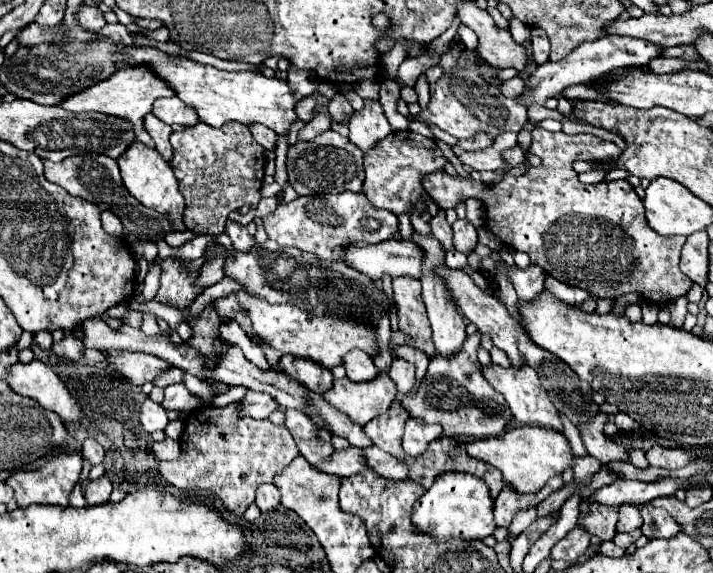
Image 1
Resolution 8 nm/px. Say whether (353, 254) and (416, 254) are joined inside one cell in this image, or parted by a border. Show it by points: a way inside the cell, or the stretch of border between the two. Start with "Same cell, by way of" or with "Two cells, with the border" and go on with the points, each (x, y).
Same cell, by way of (369, 259), (416, 261)

